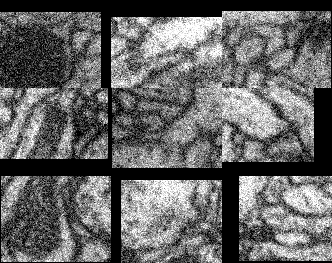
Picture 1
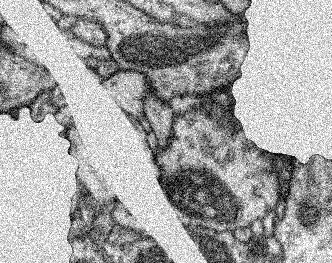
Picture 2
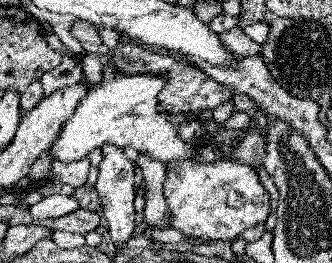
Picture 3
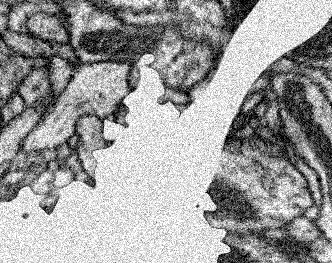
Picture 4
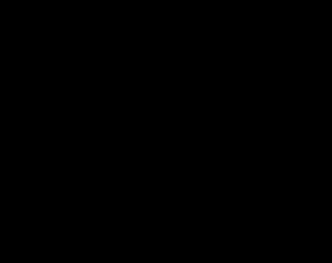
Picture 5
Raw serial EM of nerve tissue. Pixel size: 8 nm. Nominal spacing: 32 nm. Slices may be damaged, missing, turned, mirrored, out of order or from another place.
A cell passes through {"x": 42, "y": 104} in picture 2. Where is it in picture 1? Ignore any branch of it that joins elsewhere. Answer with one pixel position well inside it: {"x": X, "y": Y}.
{"x": 281, "y": 86}

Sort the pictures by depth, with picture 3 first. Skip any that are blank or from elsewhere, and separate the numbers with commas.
3, 1, 4, 2

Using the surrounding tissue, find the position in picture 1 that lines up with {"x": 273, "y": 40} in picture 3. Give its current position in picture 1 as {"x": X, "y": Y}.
{"x": 64, "y": 46}

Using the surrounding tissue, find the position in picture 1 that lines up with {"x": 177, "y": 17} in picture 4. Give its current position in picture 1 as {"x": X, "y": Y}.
{"x": 142, "y": 63}

